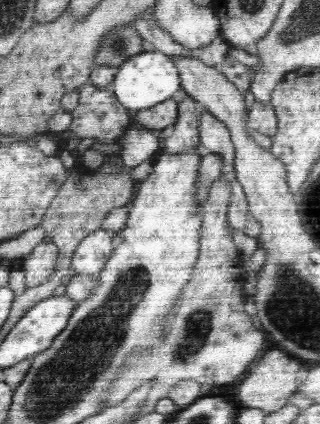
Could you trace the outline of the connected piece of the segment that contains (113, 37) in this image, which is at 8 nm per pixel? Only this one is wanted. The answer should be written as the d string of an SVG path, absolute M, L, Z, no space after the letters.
M134 24L112 30L101 43L98 54L94 58L94 66L106 65L118 68L131 56L143 51L142 37L136 32Z

